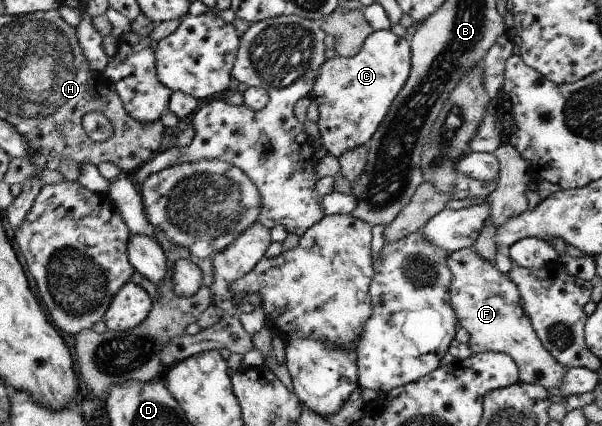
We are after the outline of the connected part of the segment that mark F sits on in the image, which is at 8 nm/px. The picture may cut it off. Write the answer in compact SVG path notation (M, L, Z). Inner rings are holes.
M470 248L451 252L447 265L452 271L450 302L458 317L458 327L469 332L467 344L472 353L501 352L510 355L517 364L521 382L539 384L547 389L560 388L567 368L563 367L539 341L523 311L517 286L497 270L494 264L473 254Z

